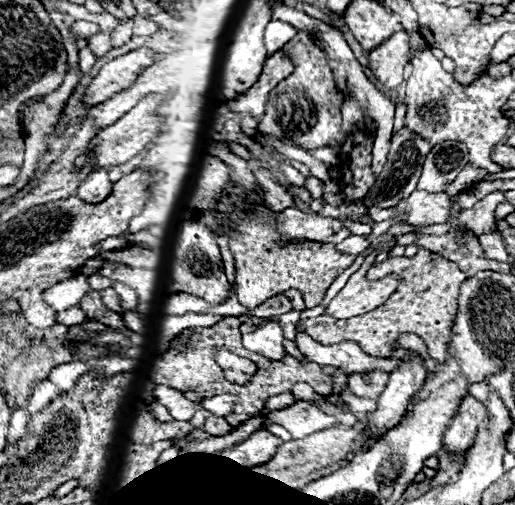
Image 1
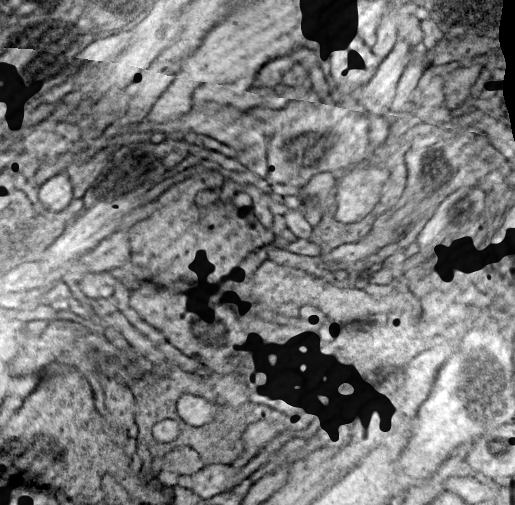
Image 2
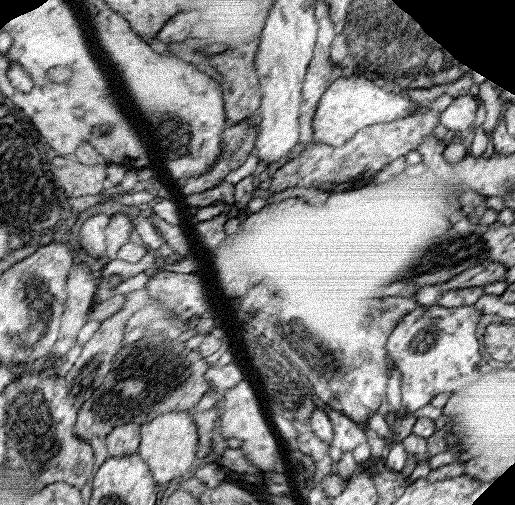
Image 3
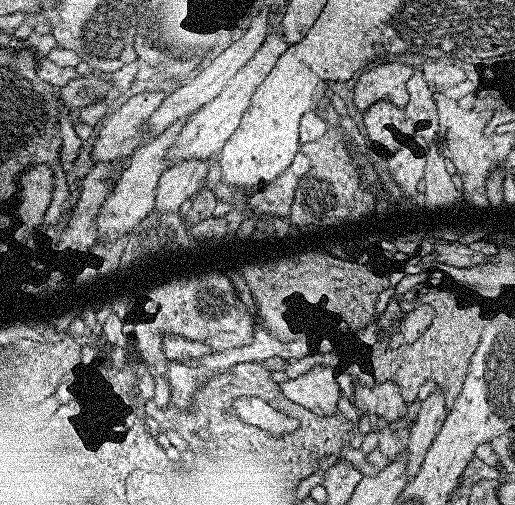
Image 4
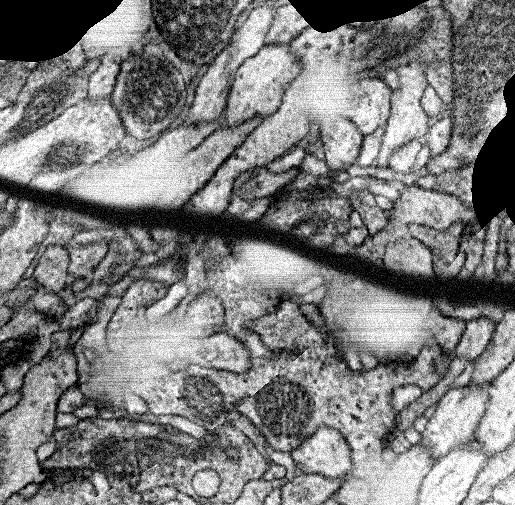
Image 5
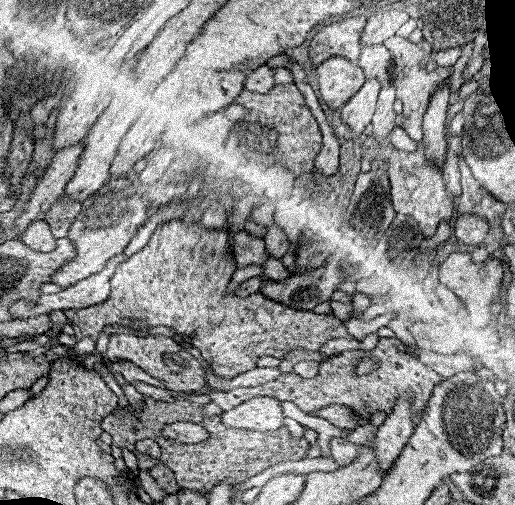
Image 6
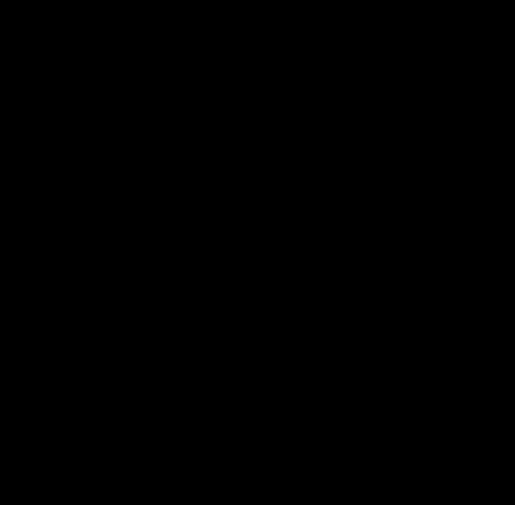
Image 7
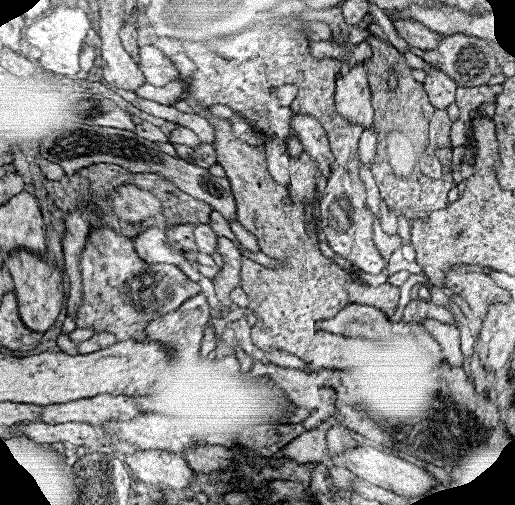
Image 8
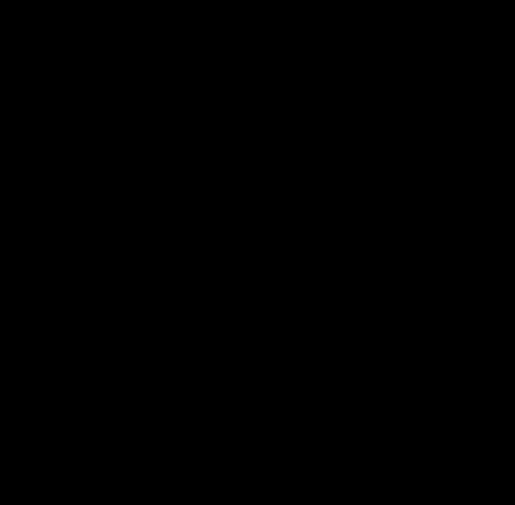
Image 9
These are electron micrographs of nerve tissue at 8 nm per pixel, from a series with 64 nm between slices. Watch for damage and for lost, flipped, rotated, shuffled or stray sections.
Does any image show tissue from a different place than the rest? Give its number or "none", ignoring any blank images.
3

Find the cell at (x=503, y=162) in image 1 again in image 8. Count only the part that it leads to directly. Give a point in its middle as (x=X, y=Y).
(x=22, y=67)

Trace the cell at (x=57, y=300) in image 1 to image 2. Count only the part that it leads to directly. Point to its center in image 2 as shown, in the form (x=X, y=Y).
(x=2, y=301)

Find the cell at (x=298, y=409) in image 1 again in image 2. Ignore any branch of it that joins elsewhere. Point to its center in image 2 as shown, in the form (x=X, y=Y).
(x=262, y=490)

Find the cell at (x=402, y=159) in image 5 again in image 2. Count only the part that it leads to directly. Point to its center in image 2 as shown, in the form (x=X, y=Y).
(x=413, y=72)

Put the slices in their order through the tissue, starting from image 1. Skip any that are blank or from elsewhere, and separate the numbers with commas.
1, 4, 6, 8, 2, 5

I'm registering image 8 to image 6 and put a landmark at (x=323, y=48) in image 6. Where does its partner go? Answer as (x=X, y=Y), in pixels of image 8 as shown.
(x=31, y=337)

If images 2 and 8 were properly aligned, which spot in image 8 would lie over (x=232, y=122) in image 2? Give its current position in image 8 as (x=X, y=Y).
(x=173, y=347)

